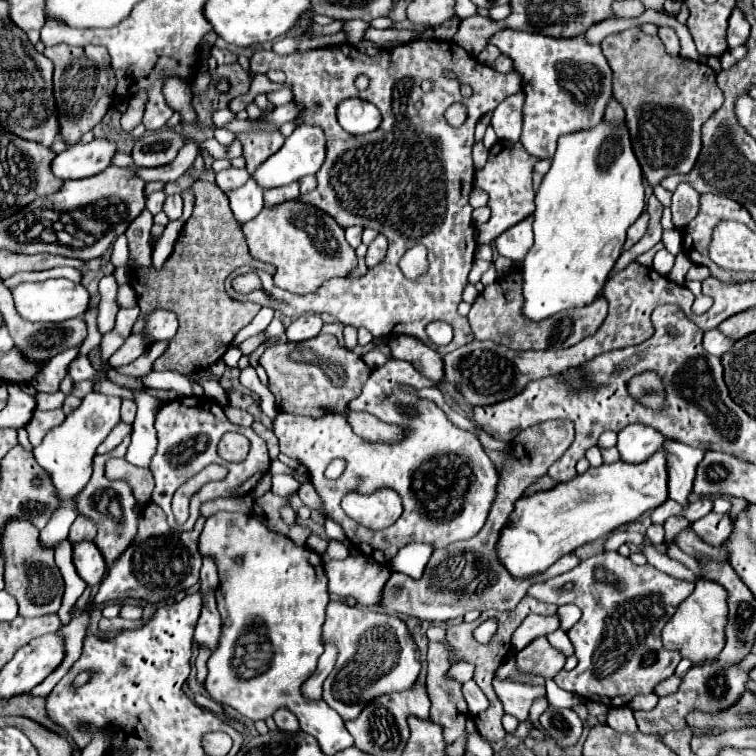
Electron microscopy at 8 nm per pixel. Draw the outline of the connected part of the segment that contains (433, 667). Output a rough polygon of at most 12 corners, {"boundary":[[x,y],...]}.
{"boundary":[[431,643],[426,689],[447,743],[465,733],[461,685],[449,681],[449,649]]}

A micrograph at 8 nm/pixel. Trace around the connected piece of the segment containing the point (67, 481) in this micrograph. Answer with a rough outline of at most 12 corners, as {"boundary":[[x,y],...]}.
{"boundary":[[93,391],[33,449],[61,507],[39,535],[53,549],[77,519],[73,499],[121,397]]}

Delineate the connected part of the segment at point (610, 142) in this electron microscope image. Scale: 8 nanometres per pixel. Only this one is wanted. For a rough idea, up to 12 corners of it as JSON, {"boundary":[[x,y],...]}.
{"boundary":[[627,123],[561,135],[523,313],[589,305],[645,209]]}

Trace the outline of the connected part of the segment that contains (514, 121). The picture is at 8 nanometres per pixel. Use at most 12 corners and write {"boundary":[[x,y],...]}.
{"boundary":[[515,93],[493,111],[499,139],[519,141],[523,93]]}

